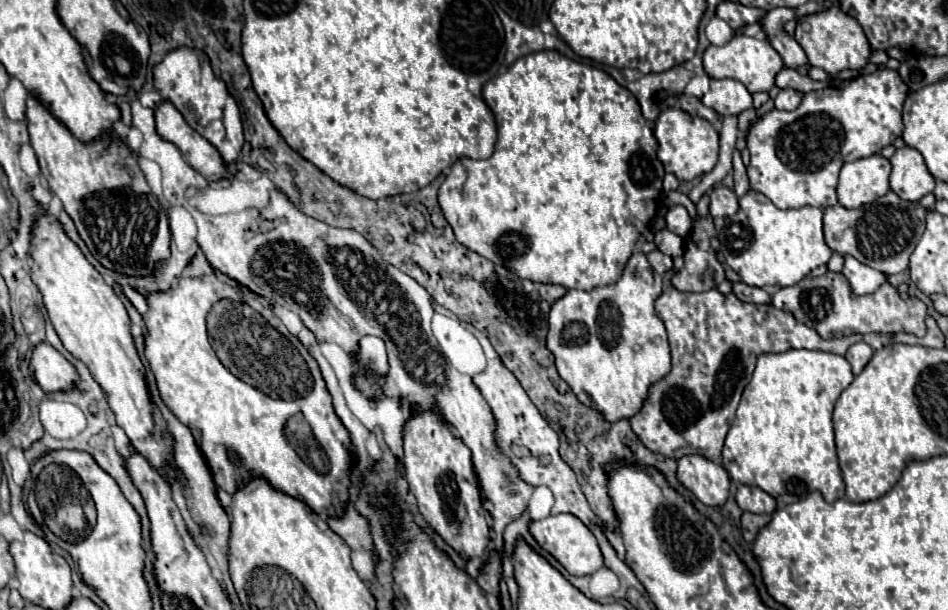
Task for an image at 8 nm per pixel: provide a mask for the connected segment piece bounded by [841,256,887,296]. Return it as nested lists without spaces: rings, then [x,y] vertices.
[[[845,256],[845,264],[843,264],[843,270],[841,274],[849,280],[851,284],[851,290],[853,294],[857,296],[863,296],[863,294],[869,294],[869,292],[875,292],[881,284],[887,282],[887,276],[861,264],[859,260],[851,258],[851,256]]]

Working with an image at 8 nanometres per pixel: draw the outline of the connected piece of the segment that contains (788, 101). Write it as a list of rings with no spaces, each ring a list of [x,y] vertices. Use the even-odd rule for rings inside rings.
[[[781,90],[779,96],[775,98],[775,108],[777,110],[795,110],[803,100],[803,94],[799,94],[799,90]]]

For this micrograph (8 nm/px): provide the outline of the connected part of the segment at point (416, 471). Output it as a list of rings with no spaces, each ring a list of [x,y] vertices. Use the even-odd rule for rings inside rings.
[[[437,412],[413,414],[403,432],[403,468],[409,490],[417,498],[417,508],[427,524],[461,556],[485,558],[491,542],[489,524],[481,506],[481,492],[475,484],[469,448],[451,436]]]

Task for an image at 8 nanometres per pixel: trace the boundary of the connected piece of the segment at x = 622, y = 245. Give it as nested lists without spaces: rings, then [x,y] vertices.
[[[541,50],[541,52],[519,58],[505,74],[495,76],[491,82],[487,82],[483,86],[483,98],[485,98],[487,106],[491,108],[491,112],[495,114],[495,122],[499,128],[495,152],[487,160],[459,158],[451,166],[451,172],[447,174],[445,182],[439,188],[439,206],[443,210],[443,216],[451,224],[455,238],[469,250],[477,252],[479,256],[491,260],[493,264],[505,266],[507,270],[515,272],[519,278],[527,278],[531,282],[559,284],[565,288],[581,288],[581,290],[591,290],[597,286],[607,286],[607,284],[617,282],[623,272],[625,262],[633,254],[633,248],[635,248],[639,236],[651,226],[651,222],[657,214],[661,182],[663,182],[663,174],[665,174],[663,164],[657,158],[657,148],[659,148],[657,138],[645,126],[645,118],[639,110],[639,102],[635,100],[635,96],[627,88],[619,86],[603,70],[569,60],[555,50]]]

